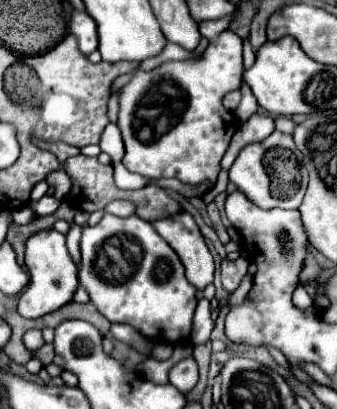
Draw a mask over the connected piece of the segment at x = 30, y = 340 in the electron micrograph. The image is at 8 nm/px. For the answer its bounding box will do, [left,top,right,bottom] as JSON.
[23,329,45,352]

